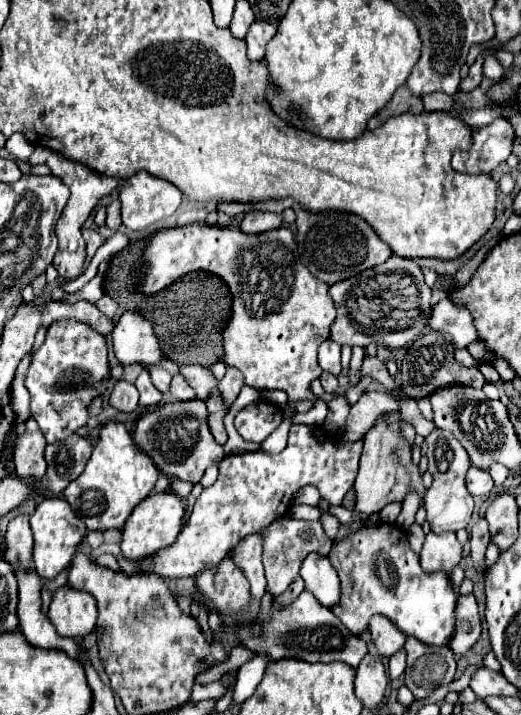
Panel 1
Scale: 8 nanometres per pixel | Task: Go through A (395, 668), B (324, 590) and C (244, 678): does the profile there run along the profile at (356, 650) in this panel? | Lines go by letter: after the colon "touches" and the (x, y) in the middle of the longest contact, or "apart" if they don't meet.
A: apart
B: touches (317, 599)
C: touches (265, 655)

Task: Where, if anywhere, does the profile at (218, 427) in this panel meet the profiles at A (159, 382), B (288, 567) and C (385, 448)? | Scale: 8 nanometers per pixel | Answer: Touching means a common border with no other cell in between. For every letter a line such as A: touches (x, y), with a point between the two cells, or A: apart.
A: apart
B: apart
C: apart

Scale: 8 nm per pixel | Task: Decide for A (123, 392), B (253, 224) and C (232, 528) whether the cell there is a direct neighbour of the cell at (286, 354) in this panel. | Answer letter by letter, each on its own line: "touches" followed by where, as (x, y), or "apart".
A: apart
B: touches (259, 232)
C: touches (283, 449)

